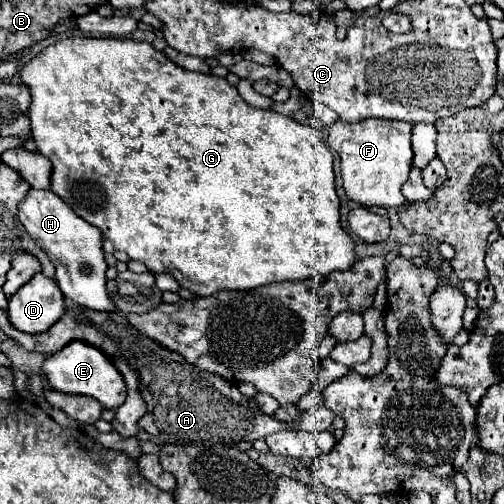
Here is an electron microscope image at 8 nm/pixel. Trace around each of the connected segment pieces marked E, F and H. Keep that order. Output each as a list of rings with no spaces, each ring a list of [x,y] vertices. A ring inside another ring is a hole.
[[[73,341],[73,345],[65,345],[61,353],[53,353],[43,363],[43,373],[49,379],[49,385],[63,393],[77,393],[95,397],[105,409],[117,409],[127,399],[127,385],[117,367],[93,345],[85,345],[85,341]]]
[[[381,119],[361,121],[357,125],[337,121],[329,129],[327,143],[341,157],[343,189],[349,199],[363,207],[385,207],[393,211],[407,207],[409,201],[401,193],[401,187],[413,169],[411,125]]]
[[[29,189],[23,201],[17,205],[17,217],[55,265],[55,279],[69,301],[89,309],[115,311],[115,305],[109,301],[105,291],[107,263],[101,249],[103,235],[95,225],[81,219],[77,213],[73,213],[73,209],[69,209],[69,205],[65,205],[65,201],[47,189]]]

